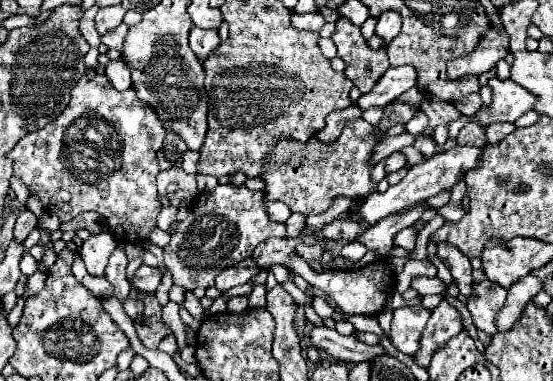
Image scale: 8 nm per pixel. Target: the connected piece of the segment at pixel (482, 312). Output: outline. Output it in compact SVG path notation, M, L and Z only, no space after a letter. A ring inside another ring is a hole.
M483 268L473 270L473 288L475 296L467 300L467 308L473 314L473 324L483 330L487 336L495 334L495 312L503 308L503 300L507 298L507 290L499 288L499 284L491 284L483 276Z

